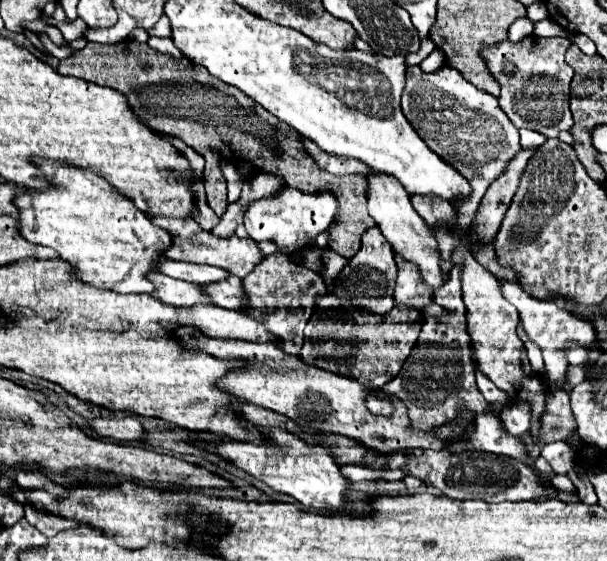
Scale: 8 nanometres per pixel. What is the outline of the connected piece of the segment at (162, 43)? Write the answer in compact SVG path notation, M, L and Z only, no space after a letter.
M150 36L147 44L154 50L167 53L177 60L182 60L185 56L176 48L172 39L164 37Z

